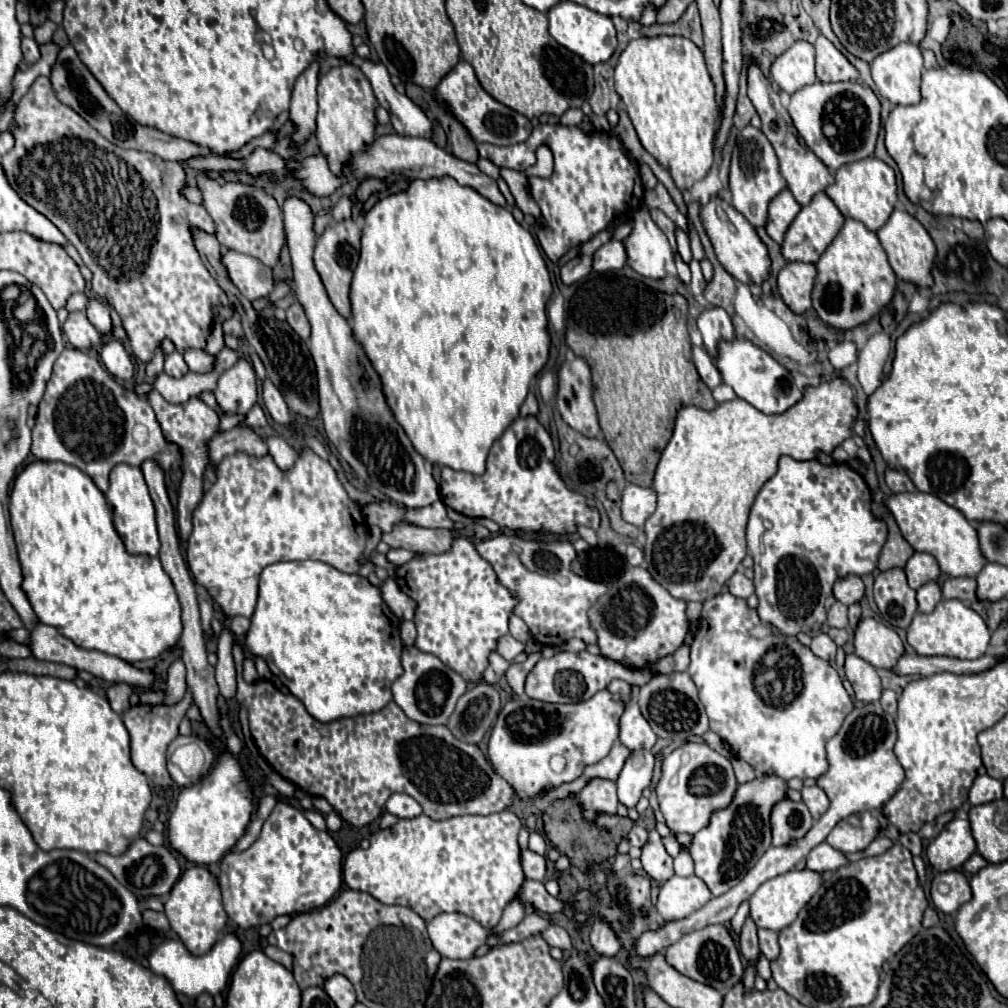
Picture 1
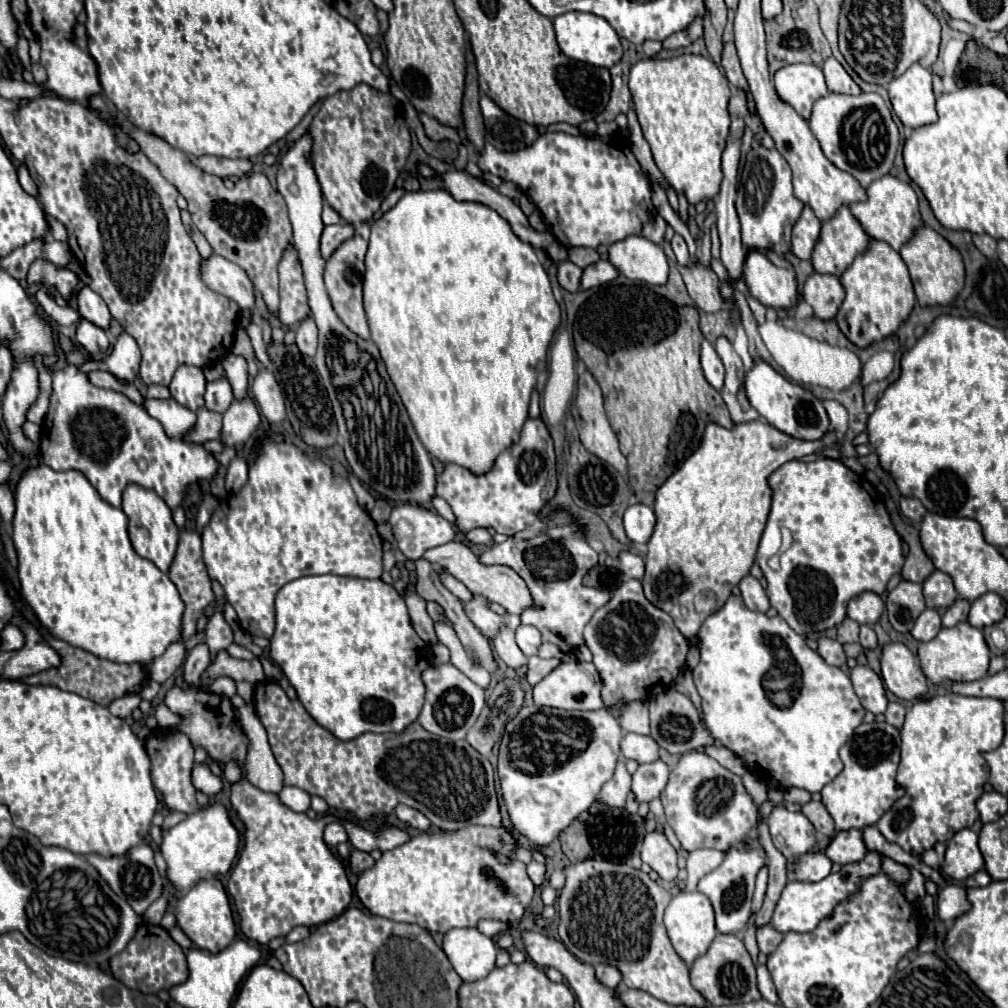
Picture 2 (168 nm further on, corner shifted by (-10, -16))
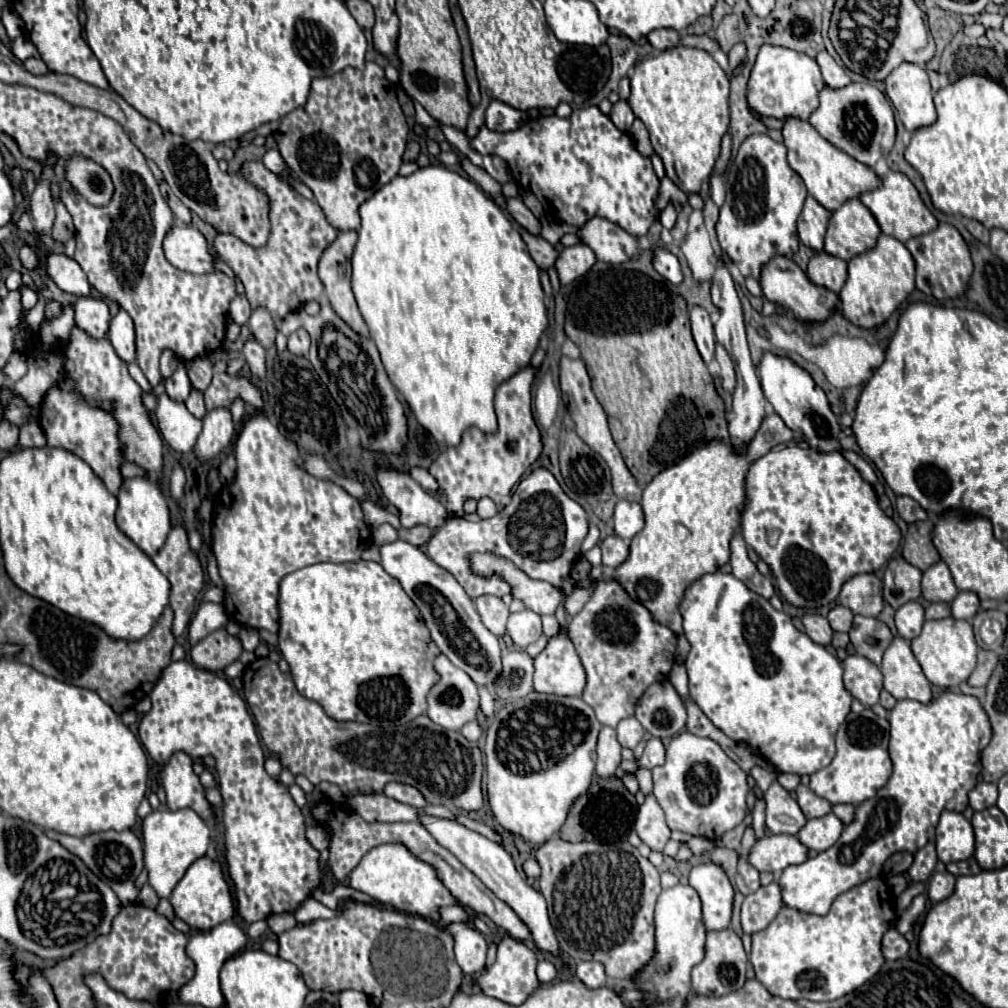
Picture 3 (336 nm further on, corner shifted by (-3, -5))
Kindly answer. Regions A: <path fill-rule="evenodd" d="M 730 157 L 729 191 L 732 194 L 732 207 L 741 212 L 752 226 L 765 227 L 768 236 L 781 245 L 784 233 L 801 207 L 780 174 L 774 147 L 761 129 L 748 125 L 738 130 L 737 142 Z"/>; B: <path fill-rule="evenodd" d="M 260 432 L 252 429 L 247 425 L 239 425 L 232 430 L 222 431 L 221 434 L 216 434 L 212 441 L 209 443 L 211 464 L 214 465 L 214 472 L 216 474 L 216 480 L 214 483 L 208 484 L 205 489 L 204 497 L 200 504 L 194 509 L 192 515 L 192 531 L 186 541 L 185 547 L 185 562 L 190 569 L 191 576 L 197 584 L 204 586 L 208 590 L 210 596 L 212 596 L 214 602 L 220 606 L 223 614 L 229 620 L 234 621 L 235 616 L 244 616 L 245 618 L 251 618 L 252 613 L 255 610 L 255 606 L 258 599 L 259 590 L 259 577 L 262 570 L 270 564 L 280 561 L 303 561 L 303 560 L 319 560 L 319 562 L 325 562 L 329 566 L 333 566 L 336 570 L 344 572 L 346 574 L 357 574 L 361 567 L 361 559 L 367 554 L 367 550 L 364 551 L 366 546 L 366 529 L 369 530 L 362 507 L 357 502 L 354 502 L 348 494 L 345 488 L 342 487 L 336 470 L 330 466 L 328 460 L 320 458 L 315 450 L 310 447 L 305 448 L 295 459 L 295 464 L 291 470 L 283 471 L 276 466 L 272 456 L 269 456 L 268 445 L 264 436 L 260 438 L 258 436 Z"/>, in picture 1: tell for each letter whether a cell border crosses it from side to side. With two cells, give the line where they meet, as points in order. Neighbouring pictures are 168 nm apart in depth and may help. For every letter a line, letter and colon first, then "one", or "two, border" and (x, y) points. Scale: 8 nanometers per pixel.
A: two, border (786, 188), (782, 189), (767, 205), (765, 226)
B: two, border (268, 455), (256, 457), (243, 451), (236, 451), (226, 455), (214, 465)

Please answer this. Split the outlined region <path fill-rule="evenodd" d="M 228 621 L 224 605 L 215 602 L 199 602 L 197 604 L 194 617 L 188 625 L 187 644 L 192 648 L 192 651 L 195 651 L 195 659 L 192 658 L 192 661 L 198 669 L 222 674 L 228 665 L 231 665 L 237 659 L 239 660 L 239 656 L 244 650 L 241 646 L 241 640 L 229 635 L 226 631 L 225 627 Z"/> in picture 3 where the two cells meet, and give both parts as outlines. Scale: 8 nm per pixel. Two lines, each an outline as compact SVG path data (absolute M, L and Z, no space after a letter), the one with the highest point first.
M199 602L194 617L188 625L188 645L193 648L196 643L208 637L213 630L222 629L228 623L224 605L215 602Z
M225 628L213 630L208 637L193 646L195 659L192 658L194 666L198 669L221 673L228 665L239 660L244 651L241 640L231 636Z

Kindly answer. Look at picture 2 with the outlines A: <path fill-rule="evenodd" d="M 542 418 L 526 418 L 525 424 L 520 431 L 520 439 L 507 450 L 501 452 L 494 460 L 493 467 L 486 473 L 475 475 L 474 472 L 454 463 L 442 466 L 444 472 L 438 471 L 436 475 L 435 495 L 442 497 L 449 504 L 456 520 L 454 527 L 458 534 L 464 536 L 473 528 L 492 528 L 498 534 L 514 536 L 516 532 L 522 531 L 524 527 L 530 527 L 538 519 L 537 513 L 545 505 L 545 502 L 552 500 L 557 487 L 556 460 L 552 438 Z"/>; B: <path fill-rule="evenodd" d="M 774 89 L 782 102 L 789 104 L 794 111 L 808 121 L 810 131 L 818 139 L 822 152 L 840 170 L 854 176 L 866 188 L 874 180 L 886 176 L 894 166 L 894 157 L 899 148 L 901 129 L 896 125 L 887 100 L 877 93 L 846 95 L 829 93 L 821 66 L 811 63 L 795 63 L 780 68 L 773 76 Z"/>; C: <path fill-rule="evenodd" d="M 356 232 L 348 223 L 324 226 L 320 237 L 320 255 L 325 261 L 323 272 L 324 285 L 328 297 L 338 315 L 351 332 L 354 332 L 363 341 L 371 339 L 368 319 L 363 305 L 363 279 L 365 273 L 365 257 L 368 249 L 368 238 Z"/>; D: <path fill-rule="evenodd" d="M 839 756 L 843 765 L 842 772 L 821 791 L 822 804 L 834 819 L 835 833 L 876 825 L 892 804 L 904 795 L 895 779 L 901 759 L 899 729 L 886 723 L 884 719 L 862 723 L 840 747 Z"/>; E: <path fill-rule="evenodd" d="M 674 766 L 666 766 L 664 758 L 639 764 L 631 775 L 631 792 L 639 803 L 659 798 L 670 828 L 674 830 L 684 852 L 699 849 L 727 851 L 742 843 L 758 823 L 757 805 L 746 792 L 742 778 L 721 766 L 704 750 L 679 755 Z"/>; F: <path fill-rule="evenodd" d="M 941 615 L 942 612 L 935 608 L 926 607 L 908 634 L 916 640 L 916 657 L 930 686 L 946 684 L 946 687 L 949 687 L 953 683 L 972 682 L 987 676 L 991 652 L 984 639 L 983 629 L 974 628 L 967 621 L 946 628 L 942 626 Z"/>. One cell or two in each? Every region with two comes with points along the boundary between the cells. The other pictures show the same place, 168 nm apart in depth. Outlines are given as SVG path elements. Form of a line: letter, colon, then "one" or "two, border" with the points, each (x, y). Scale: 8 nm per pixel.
A: one
B: two, border (829, 93), (820, 97), (812, 105), (808, 120)
C: two, border (356, 232), (346, 239), (325, 261)
D: one
E: two, border (671, 768), (665, 783), (659, 797)
F: two, border (943, 627), (930, 639), (916, 644)

